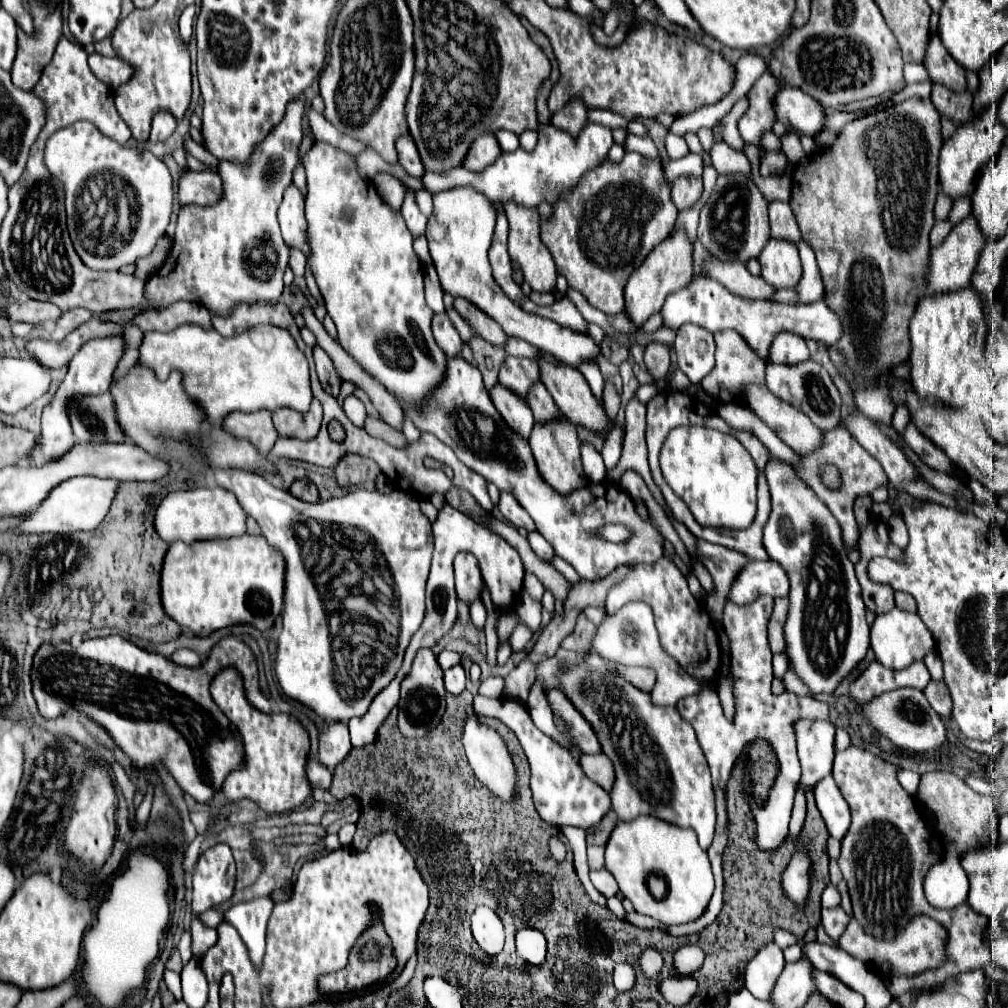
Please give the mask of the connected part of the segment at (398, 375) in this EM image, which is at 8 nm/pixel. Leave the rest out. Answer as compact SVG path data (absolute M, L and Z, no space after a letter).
M318 141L304 155L306 169L306 221L308 221L308 249L310 271L326 301L328 315L338 329L338 343L354 357L354 361L386 387L398 401L408 403L414 411L422 413L428 407L430 395L446 379L448 357L438 347L432 335L432 315L424 299L424 273L418 255L414 253L414 237L406 227L402 213L394 211L378 189L360 177L356 157Z

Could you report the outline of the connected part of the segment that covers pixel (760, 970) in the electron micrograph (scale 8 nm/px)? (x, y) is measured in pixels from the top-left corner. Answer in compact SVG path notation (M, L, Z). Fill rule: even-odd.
M774 943L762 947L745 968L744 987L757 999L768 1000L786 961Z

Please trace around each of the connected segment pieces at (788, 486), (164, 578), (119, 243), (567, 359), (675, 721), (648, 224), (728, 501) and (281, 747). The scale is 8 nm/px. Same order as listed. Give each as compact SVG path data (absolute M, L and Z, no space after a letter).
M770 455L766 473L772 493L772 513L764 527L764 547L770 559L782 563L782 567L786 567L786 573L790 575L790 613L784 627L786 651L790 655L792 669L812 689L812 693L830 693L856 667L856 663L866 655L870 645L870 627L866 621L862 587L856 579L854 563L848 559L840 523L826 507L826 503L822 503L812 491L812 487L796 475L796 469L790 463L778 459L776 455Z
M240 535L230 539L212 539L186 545L176 541L166 551L162 571L160 571L160 599L168 617L172 617L180 627L188 627L194 635L206 637L216 629L232 627L236 623L254 623L256 629L268 631L284 603L284 559L268 545L262 535Z
M78 121L56 131L46 143L44 159L48 171L52 171L54 177L62 179L66 187L66 215L70 237L78 255L90 269L120 269L122 265L134 263L138 257L152 253L156 241L166 233L176 197L170 169L162 159L154 157L148 149L122 147L86 121Z
M462 185L434 193L434 213L428 219L426 239L430 245L430 255L438 271L442 289L452 293L454 297L470 299L482 311L492 315L502 325L506 335L520 337L572 367L578 367L584 361L598 361L602 349L588 333L572 331L540 315L526 313L522 307L512 303L510 297L498 287L488 261L488 249L494 235L494 225L496 225L496 207L476 187Z
M594 651L562 675L562 689L592 723L602 751L616 767L616 783L610 791L610 799L618 819L630 821L638 815L654 815L666 823L690 827L706 851L716 825L714 791L694 727L680 717L676 707L652 705L648 693L618 679Z
M626 153L620 163L602 161L596 169L588 171L576 185L576 193L566 193L554 203L554 219L542 223L542 241L548 245L558 271L568 279L568 285L578 289L592 307L602 313L624 311L624 285L630 273L646 259L646 255L662 243L674 227L678 209L670 197L670 181L664 175L660 159L648 159L640 153Z
M676 427L668 433L664 447L660 451L660 467L664 469L664 479L672 491L690 507L692 515L700 525L708 527L730 527L745 529L751 525L756 515L756 477L758 469L736 437L726 435L708 427Z
M224 667L210 683L210 693L214 703L226 713L226 717L238 729L244 743L244 761L240 769L234 769L222 783L222 795L238 801L250 797L260 803L260 809L266 813L290 811L308 797L312 797L312 785L306 777L306 759L310 751L310 737L306 727L288 713L262 713L248 699L244 691L244 681L238 669Z

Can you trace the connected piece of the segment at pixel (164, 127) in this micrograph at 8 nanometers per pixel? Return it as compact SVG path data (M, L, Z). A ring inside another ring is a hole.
M160 111L158 117L152 119L152 131L150 131L150 143L160 143L170 139L170 135L176 129L176 119L172 115L166 115L166 111Z

